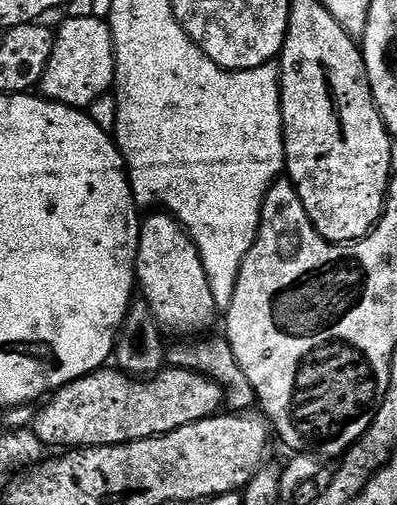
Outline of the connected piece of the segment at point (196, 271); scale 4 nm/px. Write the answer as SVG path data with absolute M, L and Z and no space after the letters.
M151 212L139 227L139 251L135 261L138 289L143 289L142 301L152 316L168 334L175 336L203 336L215 326L213 288L209 288L207 273L201 256L183 225L166 212Z

